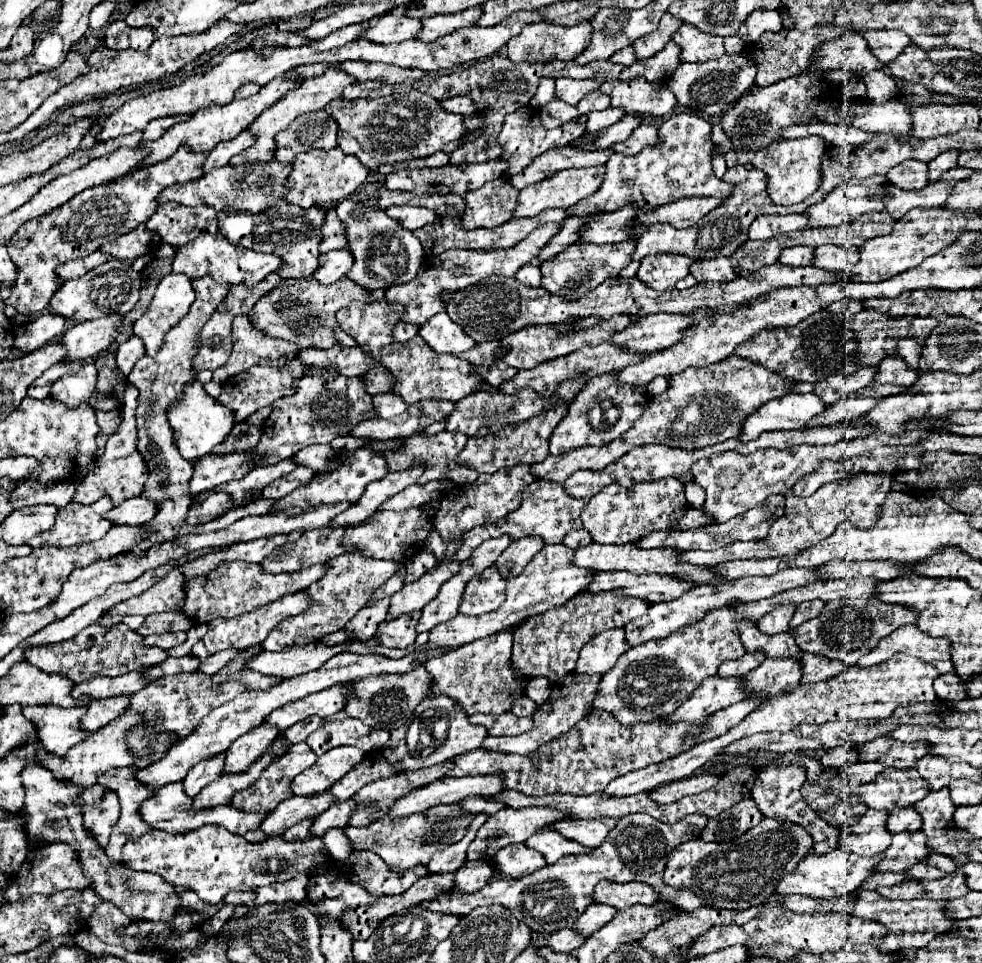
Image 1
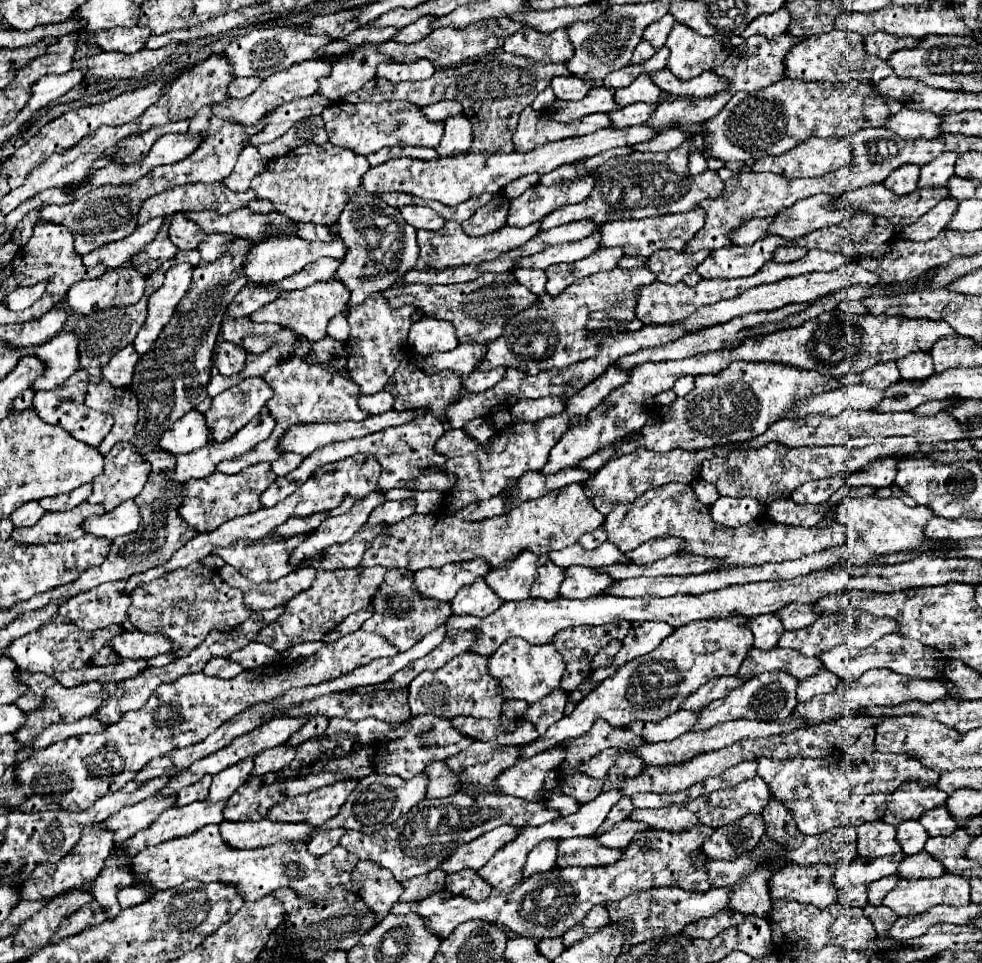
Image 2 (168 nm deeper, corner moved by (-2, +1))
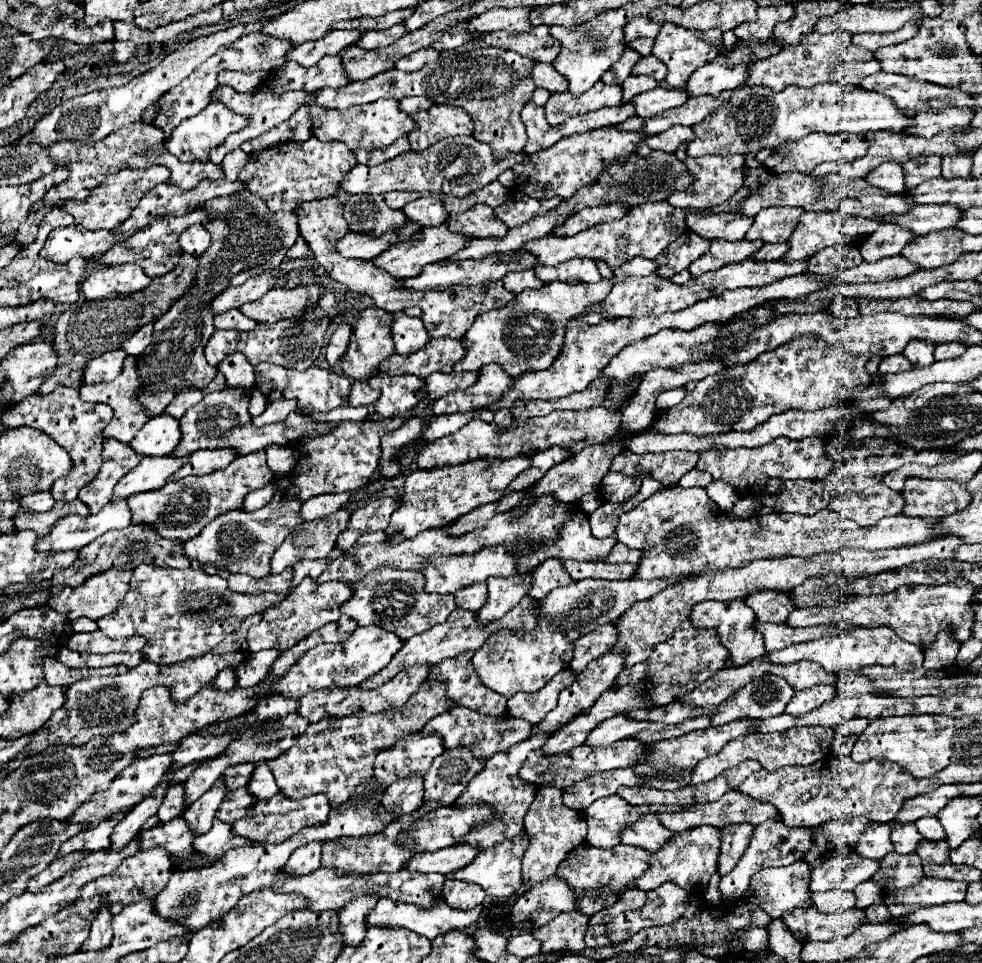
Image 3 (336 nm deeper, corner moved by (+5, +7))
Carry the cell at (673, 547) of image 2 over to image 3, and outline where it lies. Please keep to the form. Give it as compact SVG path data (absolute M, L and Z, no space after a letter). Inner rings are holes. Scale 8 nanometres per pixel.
M616 542L614 548L610 550L610 554L604 558L604 562L610 562L610 564L624 564L624 562L636 564L638 560L640 560L640 552L628 548L628 546L622 544L622 542Z

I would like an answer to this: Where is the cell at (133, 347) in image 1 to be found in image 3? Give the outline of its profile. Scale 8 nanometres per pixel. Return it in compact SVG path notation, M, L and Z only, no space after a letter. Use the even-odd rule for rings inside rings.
M122 350L106 352L98 358L92 358L82 374L84 384L98 384L98 382L112 382L122 372L122 362L126 354Z

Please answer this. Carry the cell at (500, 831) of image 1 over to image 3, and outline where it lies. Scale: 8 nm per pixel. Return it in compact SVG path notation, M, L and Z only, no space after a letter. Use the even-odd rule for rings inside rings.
M450 846L442 848L438 852L422 852L418 856L412 856L404 868L410 872L438 872L438 874L450 874L458 868L464 868L464 864L470 864L470 860L476 858L478 852L474 848L464 846Z

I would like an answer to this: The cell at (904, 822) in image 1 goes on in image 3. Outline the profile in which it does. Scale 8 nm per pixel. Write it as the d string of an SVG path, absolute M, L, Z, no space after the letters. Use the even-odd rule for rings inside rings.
M910 822L910 824L898 824L898 828L892 830L890 840L894 844L894 852L898 852L898 854L912 854L914 848L920 844L922 836L916 830L916 826Z

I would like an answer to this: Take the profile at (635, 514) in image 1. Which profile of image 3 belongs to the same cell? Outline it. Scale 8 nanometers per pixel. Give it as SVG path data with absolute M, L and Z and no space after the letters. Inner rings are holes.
M668 488L662 490L634 510L620 516L616 538L630 548L642 552L634 578L654 580L672 578L702 570L742 568L760 558L808 558L822 552L838 552L844 548L882 550L910 544L922 544L932 538L932 520L914 520L910 516L882 518L870 528L862 528L834 510L822 510L814 516L786 516L772 512L768 516L752 516L736 522L726 520L724 510L712 502L704 488Z

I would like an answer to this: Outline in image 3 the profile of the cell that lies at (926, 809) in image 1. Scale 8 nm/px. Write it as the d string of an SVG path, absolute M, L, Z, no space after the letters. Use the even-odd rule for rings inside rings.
M934 816L918 818L918 820L916 820L916 828L918 828L918 832L922 834L924 840L934 840L934 842L938 842L938 840L944 838L944 828L942 828L942 824L938 822L938 818L934 818Z

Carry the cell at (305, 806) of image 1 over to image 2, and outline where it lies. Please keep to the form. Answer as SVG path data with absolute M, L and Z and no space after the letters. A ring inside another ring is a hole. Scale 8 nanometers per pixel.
M259 820L259 822L221 822L221 836L225 836L225 842L229 846L241 846L241 848L253 848L253 846L269 846L273 842L279 842L281 838L289 840L301 840L307 838L313 832L313 826L309 822L271 822L271 820Z

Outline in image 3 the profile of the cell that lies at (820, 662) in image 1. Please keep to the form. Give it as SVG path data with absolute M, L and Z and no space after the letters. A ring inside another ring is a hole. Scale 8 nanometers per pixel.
M820 684L818 688L808 688L808 690L796 692L792 696L792 700L788 702L788 706L786 706L784 712L786 714L792 714L792 716L802 716L806 712L816 710L824 702L830 702L834 696L836 696L836 688L834 686Z

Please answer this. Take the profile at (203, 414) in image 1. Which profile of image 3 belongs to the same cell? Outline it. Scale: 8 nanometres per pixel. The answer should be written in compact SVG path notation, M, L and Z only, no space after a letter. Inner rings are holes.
M168 414L156 416L154 420L148 420L130 446L134 452L144 454L144 456L168 456L174 446L178 446L178 440L182 438L180 434L180 424Z

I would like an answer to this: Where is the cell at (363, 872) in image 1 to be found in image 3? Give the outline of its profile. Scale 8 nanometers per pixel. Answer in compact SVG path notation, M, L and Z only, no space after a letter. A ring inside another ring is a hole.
M354 900L354 904L348 904L342 912L340 912L340 934L344 938L346 946L358 946L364 936L366 936L366 924L362 924L362 920L366 920L366 912L370 908L374 908L378 900Z

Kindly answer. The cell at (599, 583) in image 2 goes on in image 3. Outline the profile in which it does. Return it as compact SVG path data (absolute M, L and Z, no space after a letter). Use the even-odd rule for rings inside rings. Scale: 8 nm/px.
M546 560L540 566L530 570L532 576L532 588L528 590L530 598L544 598L546 594L550 594L554 588L566 586L570 584L570 576L566 576L566 572L562 572L562 562L560 560Z

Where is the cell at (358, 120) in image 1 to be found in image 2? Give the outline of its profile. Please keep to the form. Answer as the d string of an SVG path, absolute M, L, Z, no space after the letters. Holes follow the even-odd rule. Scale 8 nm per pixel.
M387 100L379 104L335 102L333 106L325 108L321 116L325 120L329 142L341 148L349 148L361 156L369 156L379 152L381 148L393 148L393 146L437 148L445 130L443 122L429 122L427 116L423 114L423 108L407 100Z

